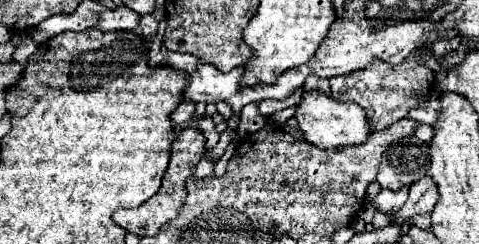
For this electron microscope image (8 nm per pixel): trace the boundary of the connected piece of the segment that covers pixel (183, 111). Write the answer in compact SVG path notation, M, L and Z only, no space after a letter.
M180 103L178 109L174 109L174 113L172 113L174 125L190 121L192 119L192 113L194 113L194 103Z

